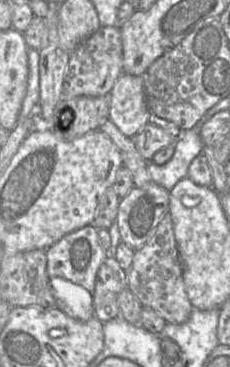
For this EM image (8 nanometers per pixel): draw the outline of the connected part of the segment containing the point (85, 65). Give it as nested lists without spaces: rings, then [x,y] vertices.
[[[120,25],[100,27],[70,54],[63,82],[63,97],[108,96],[123,73],[123,50]]]

